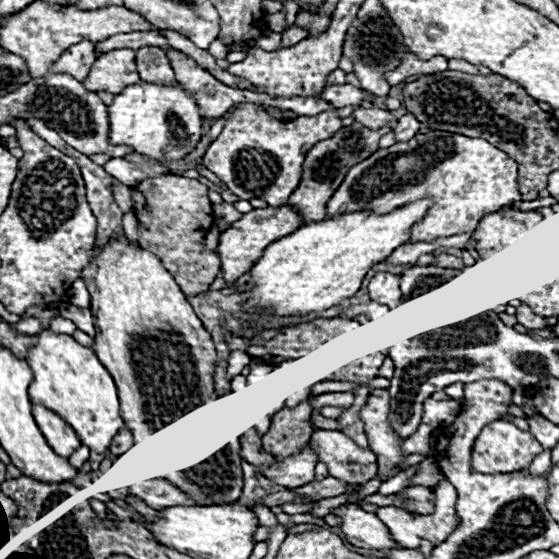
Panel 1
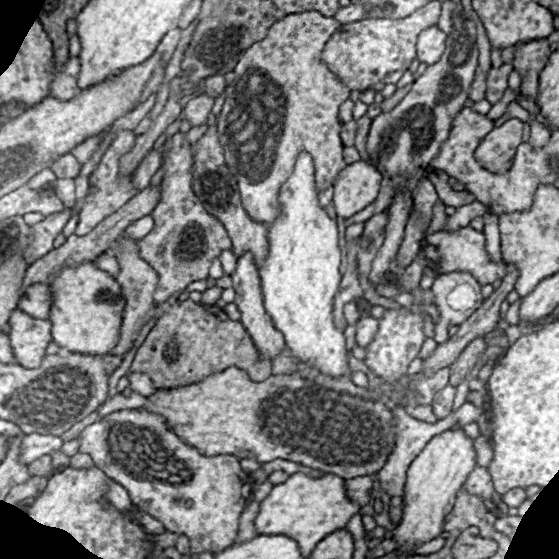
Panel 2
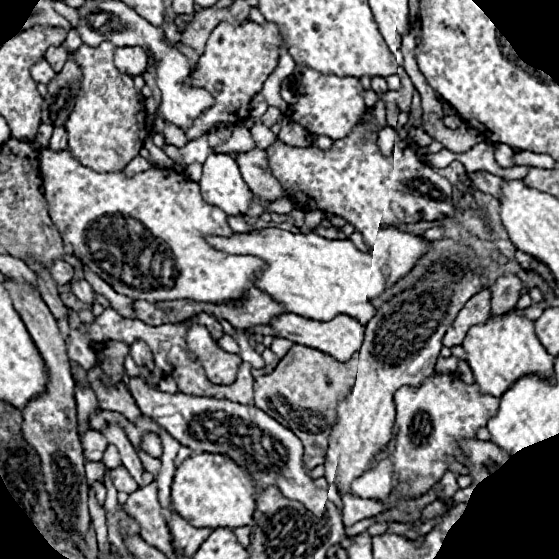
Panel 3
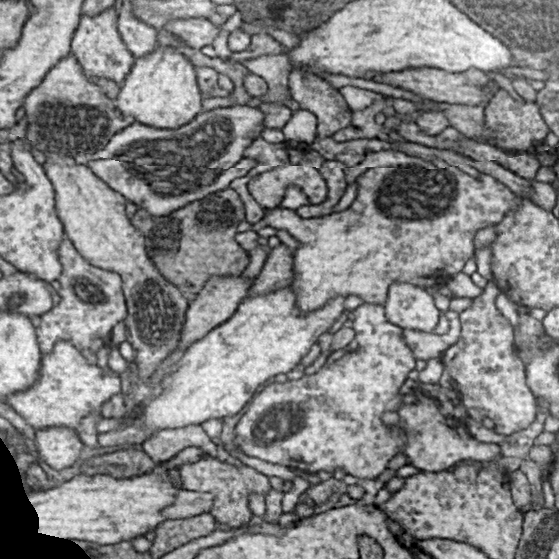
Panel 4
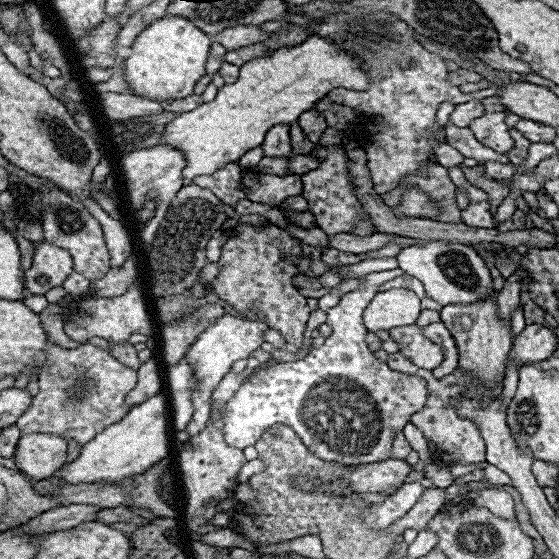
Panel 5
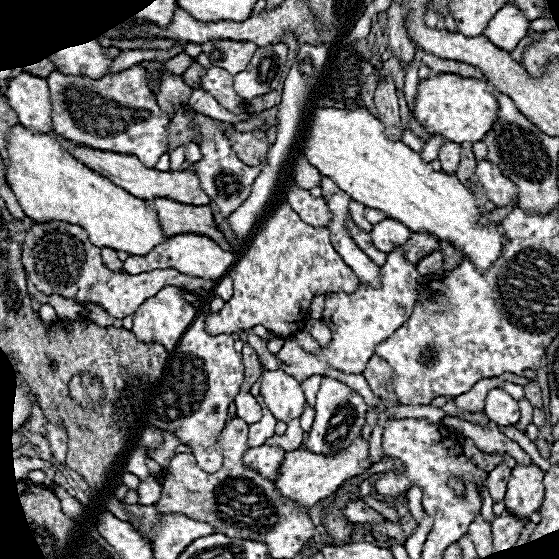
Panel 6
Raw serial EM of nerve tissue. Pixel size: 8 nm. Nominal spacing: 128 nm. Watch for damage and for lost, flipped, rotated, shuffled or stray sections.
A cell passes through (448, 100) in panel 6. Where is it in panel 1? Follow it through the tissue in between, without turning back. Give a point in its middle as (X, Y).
(160, 121)

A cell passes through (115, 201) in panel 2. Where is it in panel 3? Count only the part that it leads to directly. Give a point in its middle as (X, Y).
(151, 443)

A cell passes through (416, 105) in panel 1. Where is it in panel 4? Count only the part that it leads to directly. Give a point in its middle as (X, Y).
(519, 126)

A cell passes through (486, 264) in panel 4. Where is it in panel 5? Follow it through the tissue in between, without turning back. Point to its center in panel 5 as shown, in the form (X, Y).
(476, 215)

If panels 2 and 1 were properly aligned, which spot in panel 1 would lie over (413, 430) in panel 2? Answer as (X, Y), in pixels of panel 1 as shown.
(217, 488)

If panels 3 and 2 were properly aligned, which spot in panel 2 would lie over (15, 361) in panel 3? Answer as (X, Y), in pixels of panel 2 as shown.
(110, 67)

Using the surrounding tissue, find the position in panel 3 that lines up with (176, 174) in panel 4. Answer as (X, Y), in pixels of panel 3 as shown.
(271, 447)

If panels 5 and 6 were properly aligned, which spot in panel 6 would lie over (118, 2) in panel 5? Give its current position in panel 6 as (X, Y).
(478, 42)

